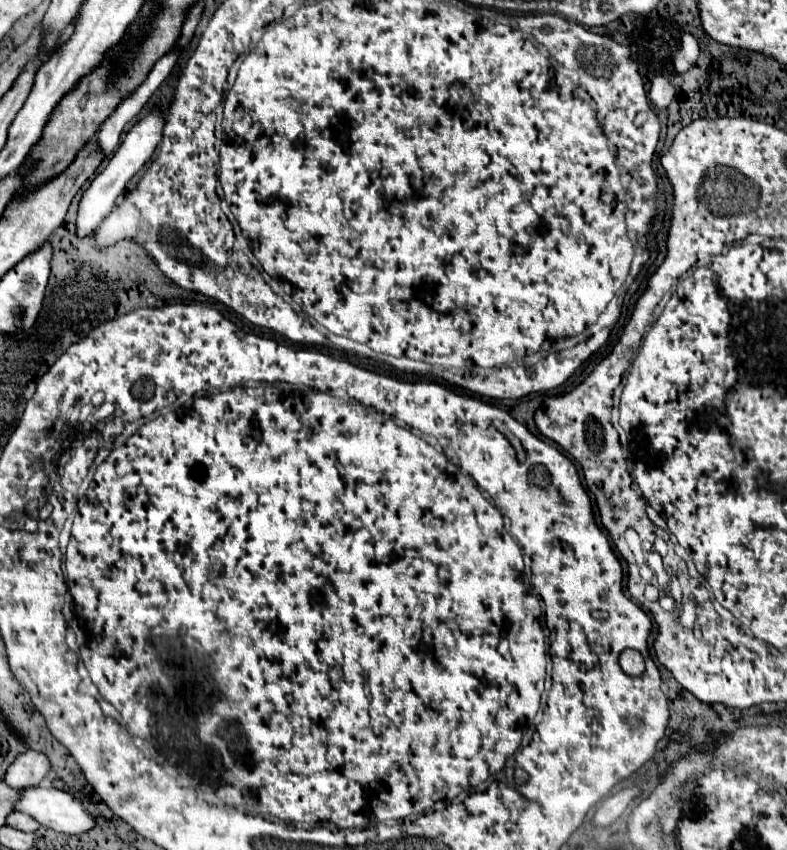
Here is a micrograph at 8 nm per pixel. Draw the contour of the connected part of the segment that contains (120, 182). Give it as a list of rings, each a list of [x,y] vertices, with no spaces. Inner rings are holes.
[[[153,106],[125,136],[123,142],[119,144],[119,148],[115,150],[113,158],[109,160],[109,164],[105,166],[103,172],[99,172],[89,188],[83,192],[81,202],[79,202],[79,212],[77,212],[77,228],[75,228],[75,236],[77,238],[87,238],[95,232],[95,228],[103,222],[103,218],[107,218],[107,214],[113,210],[117,196],[125,190],[125,184],[131,180],[131,176],[151,158],[153,150],[159,146],[161,136],[163,136],[163,126],[165,126],[165,112],[161,106]]]

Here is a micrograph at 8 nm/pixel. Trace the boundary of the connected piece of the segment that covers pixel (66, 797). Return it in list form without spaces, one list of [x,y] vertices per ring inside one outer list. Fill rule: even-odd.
[[[27,786],[27,790],[19,790],[15,810],[25,812],[55,832],[83,834],[93,828],[91,814],[71,794],[53,786]]]

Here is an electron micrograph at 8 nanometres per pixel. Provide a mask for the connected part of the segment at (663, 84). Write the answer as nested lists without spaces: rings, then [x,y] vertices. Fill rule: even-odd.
[[[663,76],[653,78],[651,82],[651,90],[649,90],[649,100],[653,104],[653,108],[657,110],[665,110],[669,106],[669,102],[675,96],[675,88],[669,84],[669,80],[665,80]]]

